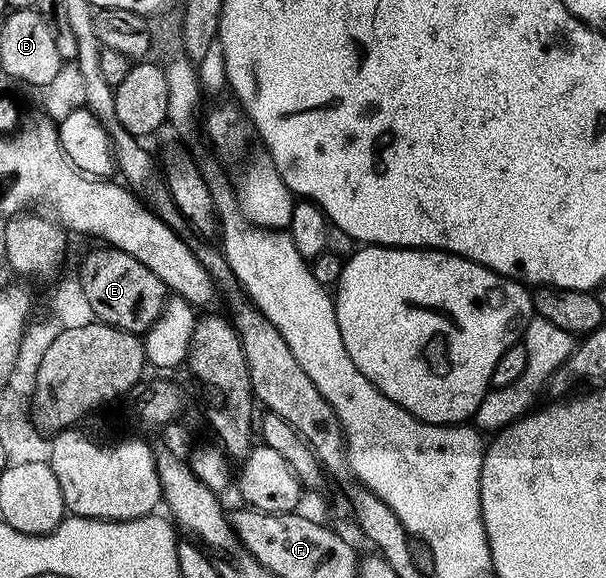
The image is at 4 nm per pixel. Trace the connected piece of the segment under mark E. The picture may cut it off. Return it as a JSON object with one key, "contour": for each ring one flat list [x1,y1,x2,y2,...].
{"contour":[[101,248,92,250,76,272,76,278,84,287,85,297,92,303,95,318,124,332,145,334,166,306,168,290,165,283,148,271,140,259,119,249]]}

